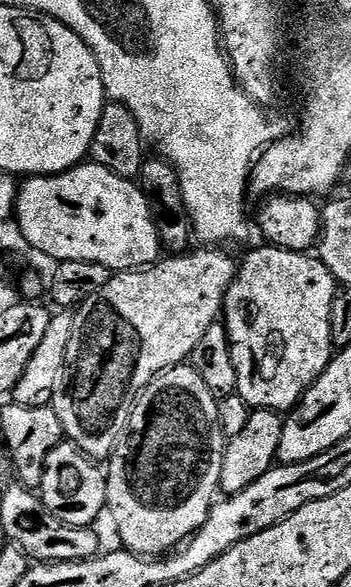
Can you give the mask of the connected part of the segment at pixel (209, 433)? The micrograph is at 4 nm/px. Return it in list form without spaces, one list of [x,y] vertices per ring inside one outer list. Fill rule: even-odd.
[[[192,366],[167,368],[141,391],[125,435],[107,461],[105,502],[124,547],[140,556],[164,556],[185,543],[207,522],[221,486],[225,435],[219,422],[219,400],[207,390]]]

